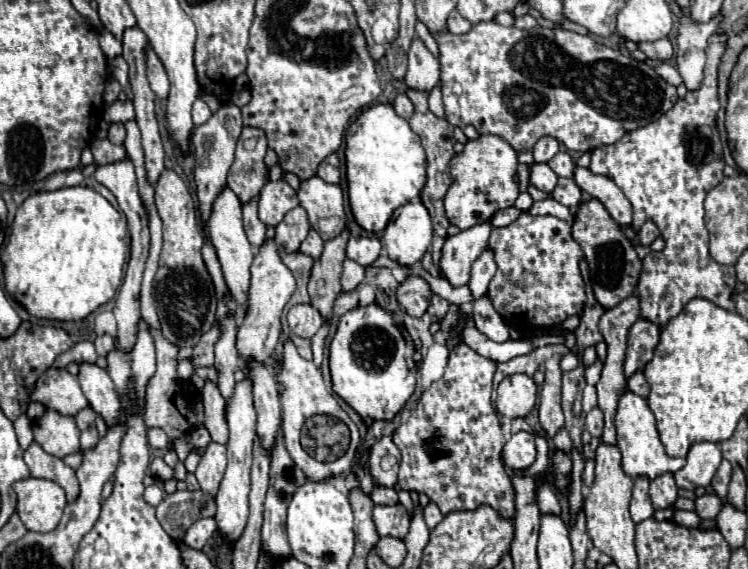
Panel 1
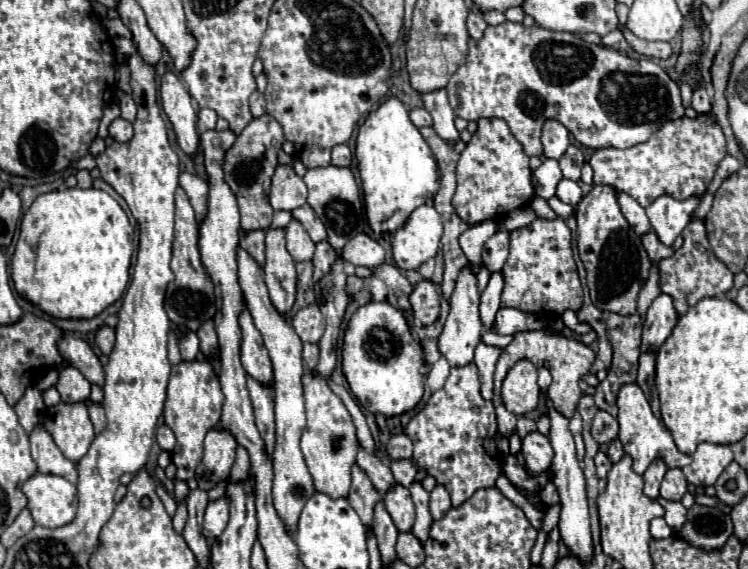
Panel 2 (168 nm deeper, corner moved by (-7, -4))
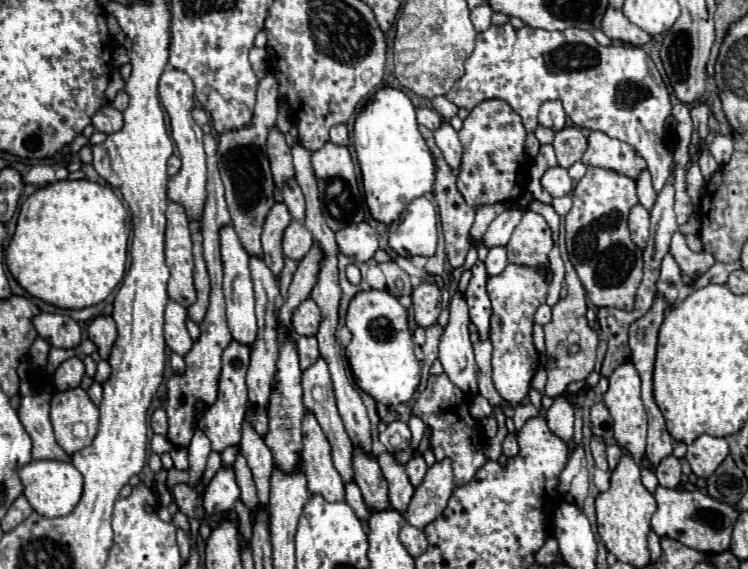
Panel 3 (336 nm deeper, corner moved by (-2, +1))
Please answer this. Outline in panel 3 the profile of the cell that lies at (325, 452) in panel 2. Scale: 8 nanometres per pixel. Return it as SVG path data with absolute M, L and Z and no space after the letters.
M311 411L303 417L303 473L307 487L315 495L323 495L327 501L345 499L345 487L331 461L331 445L323 435L315 415Z

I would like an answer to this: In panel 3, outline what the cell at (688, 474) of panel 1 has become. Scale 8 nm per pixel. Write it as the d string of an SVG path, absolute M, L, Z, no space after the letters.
M701 435L689 447L685 459L691 465L691 471L697 477L711 477L713 471L721 465L721 461L729 455L729 445L723 437Z

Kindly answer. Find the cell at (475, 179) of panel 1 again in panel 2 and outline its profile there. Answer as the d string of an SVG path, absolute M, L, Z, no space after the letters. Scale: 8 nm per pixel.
M478 120L478 130L472 134L472 140L460 154L456 176L458 188L452 206L456 208L458 216L470 224L500 220L510 210L522 208L534 198L528 156L504 120Z

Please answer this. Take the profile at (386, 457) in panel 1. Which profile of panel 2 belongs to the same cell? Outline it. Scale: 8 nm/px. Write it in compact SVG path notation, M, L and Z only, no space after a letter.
M394 434L386 446L386 452L392 458L410 458L412 456L412 440L406 434Z

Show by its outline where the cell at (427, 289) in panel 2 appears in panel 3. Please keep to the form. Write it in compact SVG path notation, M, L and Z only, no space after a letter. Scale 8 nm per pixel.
M423 281L419 287L413 289L413 309L415 309L415 321L421 327L429 327L439 317L439 299L441 291L437 285Z

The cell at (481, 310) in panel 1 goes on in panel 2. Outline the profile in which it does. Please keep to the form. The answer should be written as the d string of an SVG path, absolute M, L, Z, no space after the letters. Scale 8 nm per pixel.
M492 272L488 286L480 296L480 316L482 316L482 322L486 328L492 328L492 324L494 324L494 316L500 308L502 288L504 288L502 272Z

